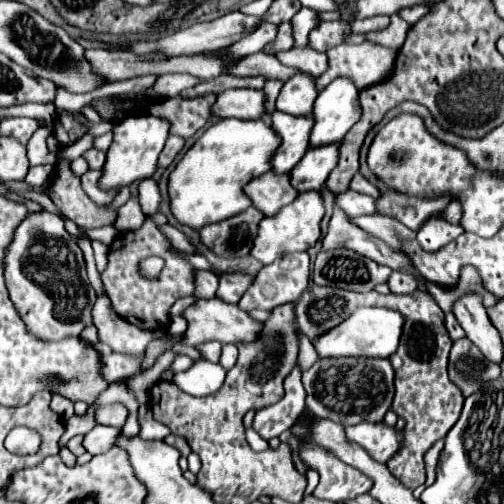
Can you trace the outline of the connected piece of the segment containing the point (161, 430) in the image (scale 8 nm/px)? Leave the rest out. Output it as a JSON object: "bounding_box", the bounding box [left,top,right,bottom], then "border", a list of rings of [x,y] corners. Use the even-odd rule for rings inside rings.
{"bounding_box":[138,404,171,440],"border":[[[148,404],[140,405],[138,421],[140,423],[139,436],[146,438],[146,440],[164,440],[171,433],[167,426],[154,419]]]}

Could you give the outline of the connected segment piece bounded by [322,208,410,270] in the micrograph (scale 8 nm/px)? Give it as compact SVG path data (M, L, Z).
M334 208L328 232L322 240L322 250L336 250L336 248L354 250L378 264L390 266L392 270L402 270L402 268L410 270L408 260L402 254L390 250L382 240L356 228L340 208Z

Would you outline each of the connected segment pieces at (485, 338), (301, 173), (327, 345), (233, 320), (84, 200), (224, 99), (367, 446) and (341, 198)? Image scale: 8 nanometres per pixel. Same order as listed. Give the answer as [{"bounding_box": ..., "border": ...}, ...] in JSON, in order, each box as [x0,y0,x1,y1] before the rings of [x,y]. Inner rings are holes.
[{"bounding_box":[452,292,502,360],"border":[[[468,292],[466,296],[460,296],[454,306],[452,314],[464,328],[466,336],[482,350],[482,354],[492,360],[502,360],[502,340],[498,330],[492,326],[486,308],[482,304],[482,298],[476,292]]]},{"bounding_box":[290,144,338,192],"border":[[[338,144],[310,148],[304,158],[290,170],[292,186],[298,192],[320,190],[338,162]]]},{"bounding_box":[312,308,404,358],"border":[[[358,308],[350,318],[332,330],[320,334],[312,340],[318,358],[342,358],[342,356],[362,356],[362,358],[388,358],[396,348],[402,334],[404,318],[402,314],[386,308]]]},{"bounding_box":[182,298,262,346],"border":[[[212,298],[212,300],[196,300],[194,304],[190,304],[188,308],[184,308],[182,316],[188,320],[188,330],[186,330],[186,338],[182,340],[182,344],[188,346],[196,346],[200,342],[208,342],[208,340],[218,340],[222,344],[236,344],[236,342],[250,342],[258,336],[262,322],[252,320],[244,310],[240,310],[234,304],[226,304],[220,298]]]},{"bounding_box":[52,160,116,228],"border":[[[68,160],[56,164],[56,176],[52,180],[52,202],[78,226],[96,228],[114,224],[116,212],[98,208],[82,190],[80,178],[74,176],[68,168]]]},{"bounding_box":[210,90,264,120],"border":[[[226,90],[212,104],[210,116],[254,120],[264,116],[264,92],[262,90]]]},{"bounding_box":[344,422,402,462],"border":[[[360,422],[356,426],[346,426],[344,430],[346,438],[358,446],[364,446],[364,450],[368,450],[376,462],[386,462],[392,454],[396,454],[402,440],[400,432],[386,426],[384,422]]]},{"bounding_box":[336,190,374,216],"border":[[[344,190],[336,194],[336,206],[340,206],[348,216],[362,216],[362,214],[374,214],[374,198],[354,192],[354,190]]]}]

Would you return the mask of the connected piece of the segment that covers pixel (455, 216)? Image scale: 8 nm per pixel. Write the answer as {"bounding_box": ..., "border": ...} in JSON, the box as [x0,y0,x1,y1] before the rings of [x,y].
{"bounding_box":[440,201,462,224],"border":[[[451,201],[441,212],[440,217],[449,223],[457,224],[462,217],[462,208],[458,201]]]}

